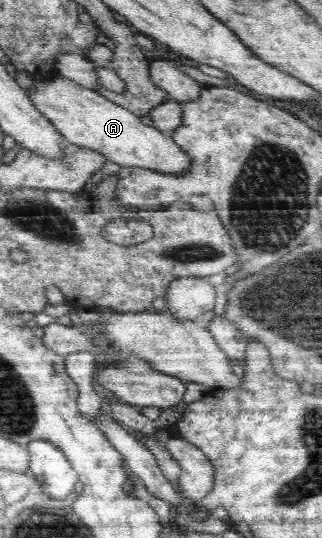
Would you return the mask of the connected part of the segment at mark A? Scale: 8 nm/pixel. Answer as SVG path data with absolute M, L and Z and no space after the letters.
M56 76L48 82L40 82L37 77L30 98L67 143L102 152L105 160L122 168L129 166L165 175L180 175L192 166L192 159L180 150L172 136L166 137L156 127L143 124L140 117L116 104L111 96L84 88L67 77Z

